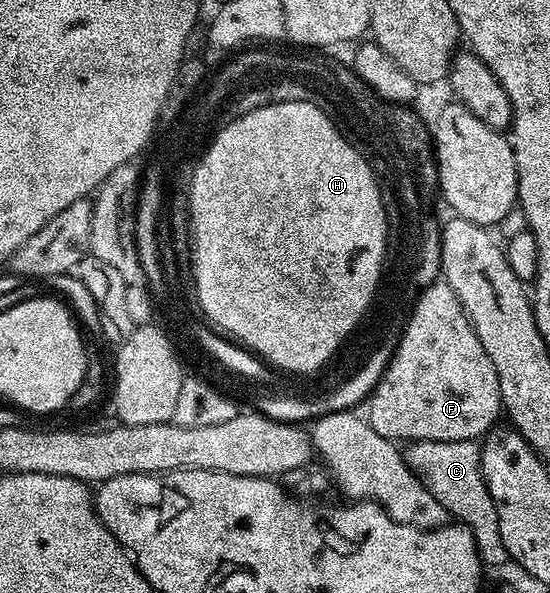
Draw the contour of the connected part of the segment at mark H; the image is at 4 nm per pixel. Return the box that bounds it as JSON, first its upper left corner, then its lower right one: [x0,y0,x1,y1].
[190,103,389,372]

